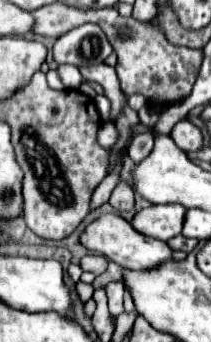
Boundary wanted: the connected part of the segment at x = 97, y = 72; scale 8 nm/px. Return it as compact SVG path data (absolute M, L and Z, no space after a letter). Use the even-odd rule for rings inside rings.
M101 63L101 65L83 67L81 73L83 73L85 81L95 81L95 83L99 83L103 87L103 95L111 103L111 121L115 123L115 119L121 115L121 111L123 111L123 107L127 103L127 97L119 87L119 77L117 77L115 69Z

